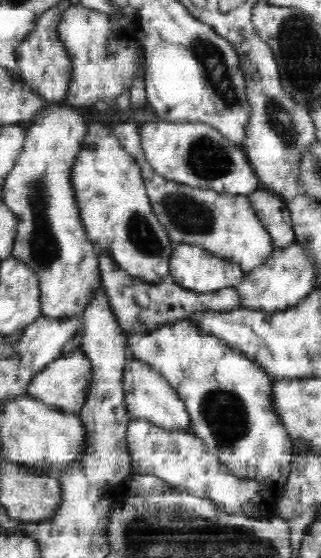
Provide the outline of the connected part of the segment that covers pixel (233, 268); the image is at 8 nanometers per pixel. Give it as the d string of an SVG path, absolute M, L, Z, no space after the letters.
M188 244L174 248L169 271L178 286L197 292L233 288L246 275L239 264L210 254L202 247Z

